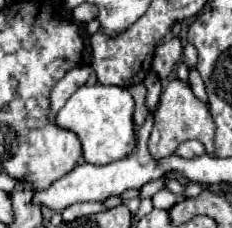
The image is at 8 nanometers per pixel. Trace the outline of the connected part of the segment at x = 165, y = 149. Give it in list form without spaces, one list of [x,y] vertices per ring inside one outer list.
[[[170,79],[160,97],[158,111],[154,113],[154,129],[148,139],[150,155],[154,159],[168,157],[176,151],[176,147],[182,141],[188,141],[188,139],[196,139],[196,141],[204,143],[206,153],[212,155],[214,153],[214,121],[212,121],[210,111],[206,109],[206,105],[194,97],[192,89],[186,83],[182,83],[180,79]]]

